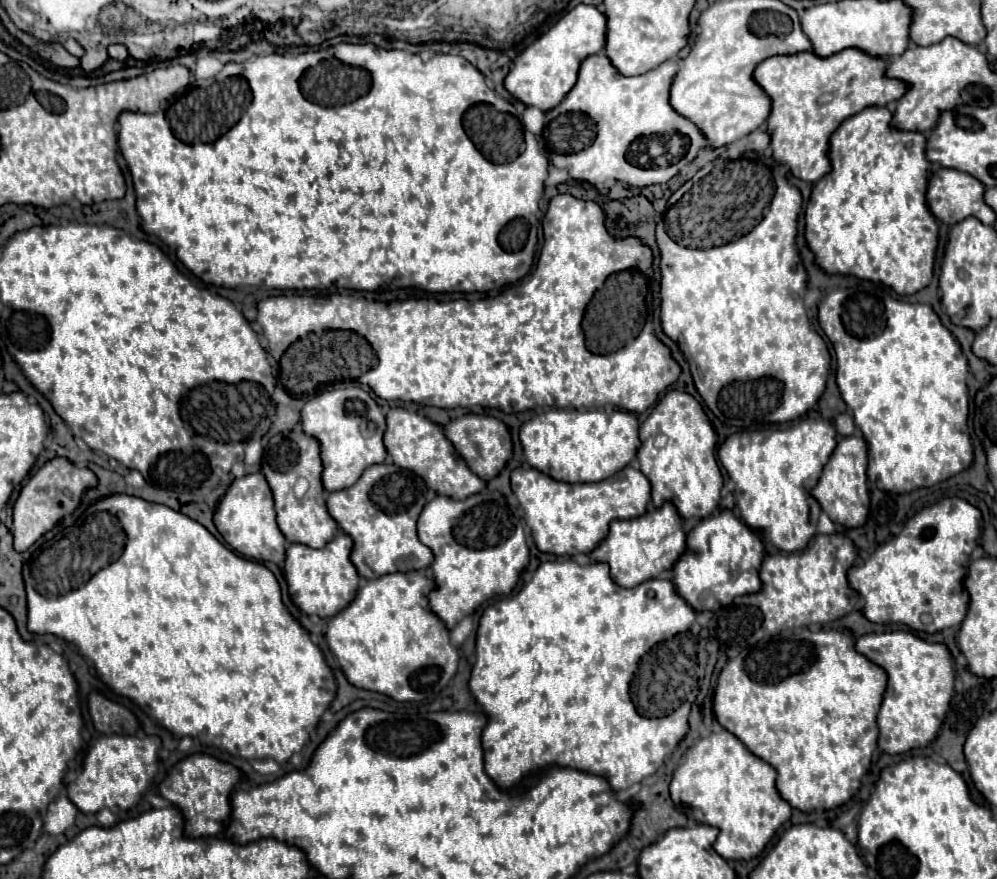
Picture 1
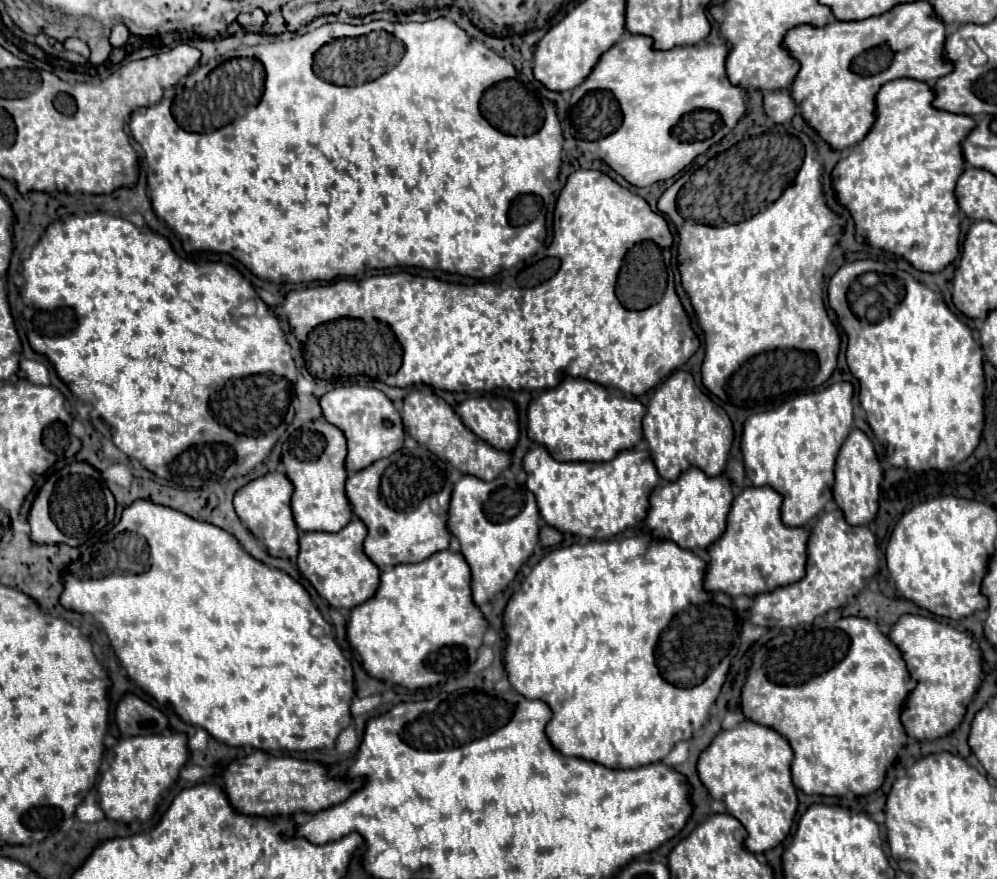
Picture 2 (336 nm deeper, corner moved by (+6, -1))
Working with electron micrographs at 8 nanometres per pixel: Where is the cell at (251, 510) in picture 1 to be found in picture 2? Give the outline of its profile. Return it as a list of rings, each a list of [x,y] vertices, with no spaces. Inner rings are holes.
[[[267,473],[263,477],[257,477],[253,481],[249,481],[247,485],[243,485],[235,497],[233,497],[233,505],[235,511],[241,519],[241,523],[253,533],[255,539],[259,539],[263,543],[263,547],[267,549],[267,553],[271,557],[285,557],[295,561],[297,553],[299,553],[299,531],[297,525],[293,521],[293,513],[291,513],[291,499],[293,493],[293,485],[291,481],[283,475],[283,473]]]

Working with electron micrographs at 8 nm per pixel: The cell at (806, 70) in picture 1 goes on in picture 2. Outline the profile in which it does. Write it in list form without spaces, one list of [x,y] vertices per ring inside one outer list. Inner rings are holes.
[[[929,1],[903,3],[879,17],[863,21],[851,21],[851,23],[833,21],[825,27],[811,27],[811,25],[793,27],[787,31],[783,39],[783,47],[801,65],[791,85],[791,97],[797,109],[801,109],[801,117],[805,119],[805,123],[813,127],[817,135],[833,151],[843,151],[847,147],[857,145],[871,129],[875,121],[875,93],[881,89],[881,85],[901,77],[935,83],[939,77],[947,75],[953,69],[951,63],[943,59],[943,41],[945,41],[945,25],[935,17]]]

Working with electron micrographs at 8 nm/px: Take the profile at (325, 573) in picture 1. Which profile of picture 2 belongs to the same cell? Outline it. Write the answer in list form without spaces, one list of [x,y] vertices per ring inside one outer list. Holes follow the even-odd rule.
[[[353,519],[337,533],[303,533],[299,537],[299,573],[315,587],[315,591],[335,609],[353,609],[365,599],[373,597],[379,583],[379,569],[363,553],[363,539],[367,527],[363,521]]]

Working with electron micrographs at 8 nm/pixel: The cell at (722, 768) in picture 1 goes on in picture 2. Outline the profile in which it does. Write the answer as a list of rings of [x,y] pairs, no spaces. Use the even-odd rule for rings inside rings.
[[[743,721],[735,729],[717,733],[711,745],[699,755],[697,773],[701,783],[711,799],[723,801],[727,813],[745,827],[745,849],[751,853],[777,847],[791,829],[797,811],[797,791],[789,771],[791,761],[793,751],[789,743],[777,731],[753,721]]]

